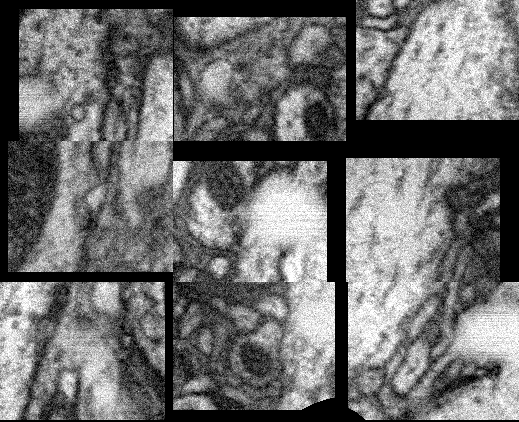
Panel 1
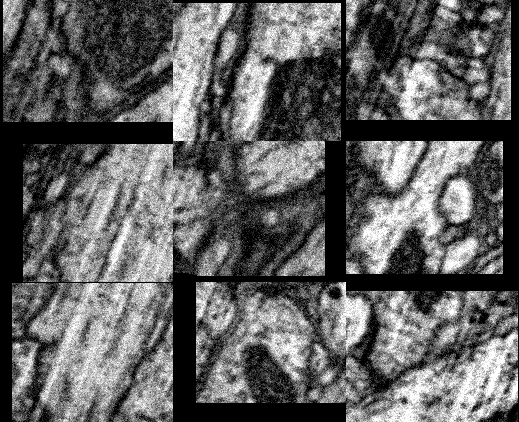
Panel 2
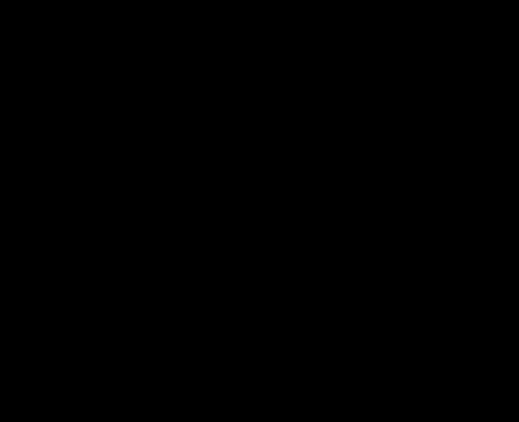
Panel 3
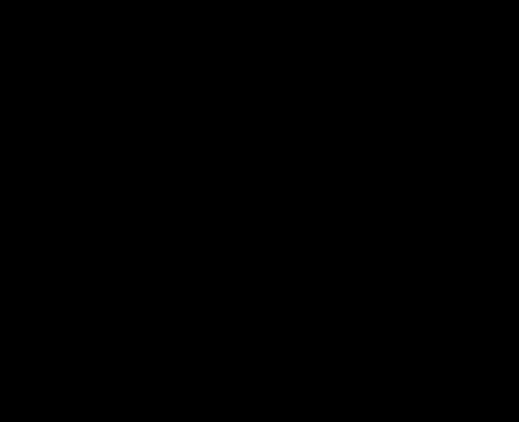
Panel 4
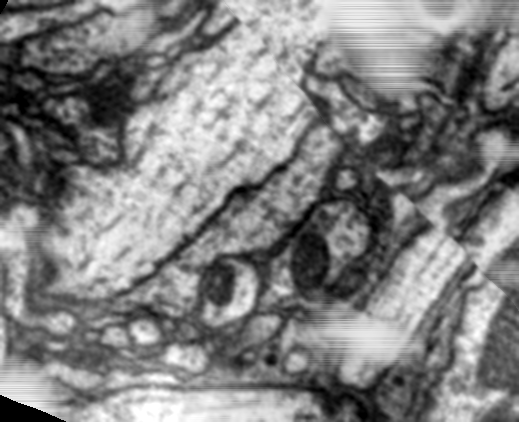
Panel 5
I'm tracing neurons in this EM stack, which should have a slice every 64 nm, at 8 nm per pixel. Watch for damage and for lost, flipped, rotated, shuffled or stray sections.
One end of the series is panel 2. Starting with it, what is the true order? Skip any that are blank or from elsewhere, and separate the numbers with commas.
2, 5, 1

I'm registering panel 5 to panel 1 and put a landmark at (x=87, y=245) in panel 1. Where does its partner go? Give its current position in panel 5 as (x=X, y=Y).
(x=475, y=216)

